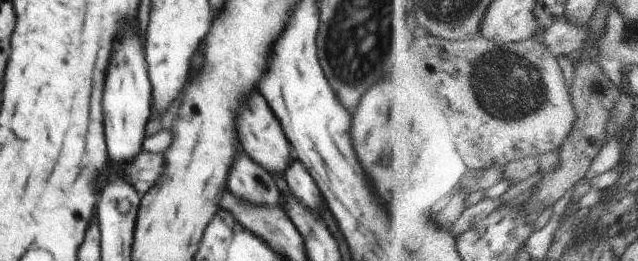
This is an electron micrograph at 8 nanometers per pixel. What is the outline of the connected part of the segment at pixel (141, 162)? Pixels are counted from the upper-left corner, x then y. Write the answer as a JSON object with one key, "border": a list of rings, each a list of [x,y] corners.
{"border":[[[142,151],[132,165],[124,167],[124,179],[136,187],[138,193],[146,193],[156,179],[164,171],[164,155],[162,153],[146,153]]]}

